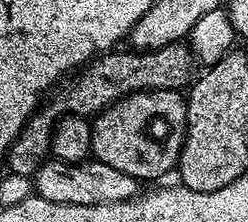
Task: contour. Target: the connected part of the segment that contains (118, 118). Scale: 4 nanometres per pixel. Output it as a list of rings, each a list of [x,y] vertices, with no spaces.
[[[142,90],[118,98],[112,106],[94,115],[91,122],[91,152],[94,161],[110,164],[140,180],[159,178],[176,169],[187,131],[187,100],[178,90]]]

